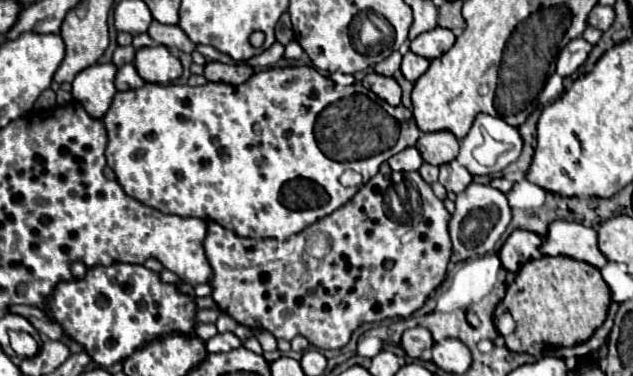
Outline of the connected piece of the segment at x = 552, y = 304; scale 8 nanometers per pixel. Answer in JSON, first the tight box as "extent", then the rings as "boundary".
{"extent":[495,256,611,356],"boundary":[[[543,256],[519,268],[515,282],[509,284],[495,314],[499,316],[507,310],[517,322],[517,330],[505,338],[509,350],[541,356],[547,344],[575,346],[589,340],[605,322],[609,302],[611,290],[595,266],[569,256]]]}

